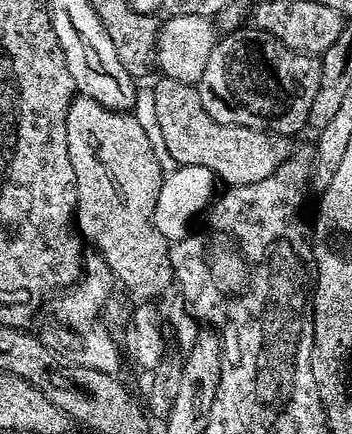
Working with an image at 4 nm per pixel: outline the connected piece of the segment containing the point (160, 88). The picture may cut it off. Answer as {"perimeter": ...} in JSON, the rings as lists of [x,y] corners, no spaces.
{"perimeter":[[[160,77],[159,83],[154,83],[154,111],[156,112],[157,125],[160,129],[158,141],[163,141],[167,154],[175,164],[180,166],[196,165],[207,168],[215,175],[224,187],[240,186],[241,184],[257,184],[257,180],[265,180],[265,176],[273,176],[285,160],[293,153],[292,139],[285,134],[271,134],[267,130],[245,128],[237,124],[221,124],[205,112],[201,104],[201,96],[195,86],[181,84],[181,80]]]}

